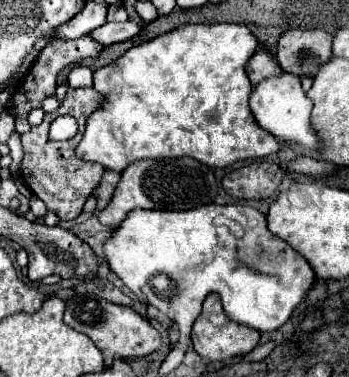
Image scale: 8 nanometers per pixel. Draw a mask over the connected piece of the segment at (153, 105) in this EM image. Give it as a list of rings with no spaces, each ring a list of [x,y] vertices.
[[[188,24],[184,28],[178,28],[174,32],[168,32],[168,34],[162,34],[150,42],[144,42],[140,46],[134,46],[130,48],[124,56],[118,58],[118,62],[94,72],[94,88],[106,98],[104,100],[104,106],[98,108],[88,124],[86,124],[86,130],[84,130],[84,136],[76,148],[76,154],[78,158],[82,160],[90,160],[90,162],[98,162],[102,164],[104,168],[108,170],[114,170],[114,172],[122,172],[130,162],[136,162],[136,160],[144,160],[144,158],[182,158],[182,156],[188,156],[188,158],[194,158],[206,166],[212,166],[212,168],[224,168],[224,166],[230,166],[234,164],[236,160],[246,160],[246,158],[264,158],[264,156],[270,156],[270,154],[276,154],[280,144],[278,140],[274,140],[270,134],[262,132],[262,128],[258,128],[254,116],[252,116],[252,110],[248,106],[248,100],[250,100],[250,92],[252,92],[252,84],[246,76],[246,64],[250,62],[250,58],[256,54],[256,48],[258,48],[258,40],[256,36],[244,26],[244,24]]]

